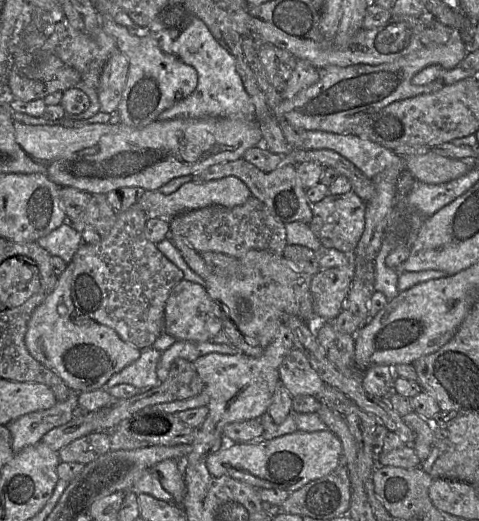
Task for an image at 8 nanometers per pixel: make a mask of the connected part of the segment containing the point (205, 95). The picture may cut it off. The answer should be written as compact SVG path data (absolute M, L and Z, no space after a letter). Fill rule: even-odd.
M194 17L189 26L177 37L156 36L164 52L175 55L187 65L192 66L198 74L196 89L187 97L162 111L157 120L205 117L255 120L255 108L236 70L234 56L217 42L202 20Z

